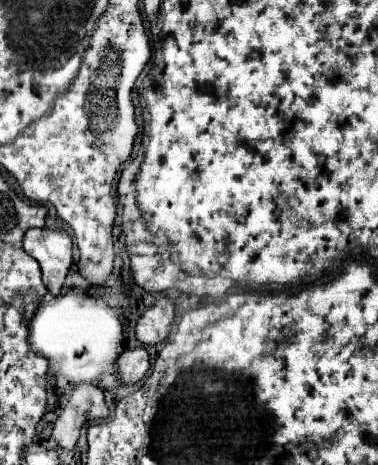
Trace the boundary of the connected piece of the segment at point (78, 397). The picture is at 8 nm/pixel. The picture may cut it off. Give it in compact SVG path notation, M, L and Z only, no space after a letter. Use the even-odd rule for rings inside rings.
M80 383L74 389L62 415L56 419L52 437L58 441L60 447L72 449L78 441L82 425L88 423L90 419L100 419L100 417L108 417L104 393L96 385Z

